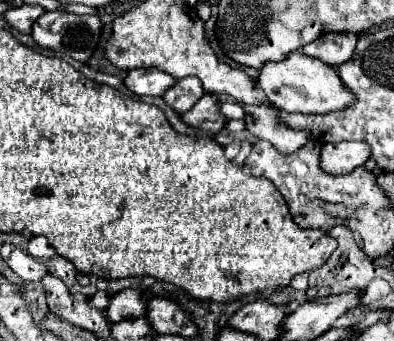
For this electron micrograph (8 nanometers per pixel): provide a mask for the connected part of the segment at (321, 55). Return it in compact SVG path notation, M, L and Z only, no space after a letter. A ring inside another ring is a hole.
M341 32L341 34L325 34L321 38L317 38L315 42L307 44L303 48L303 54L317 58L329 66L339 66L343 62L347 62L353 56L357 44L357 34L351 32Z

